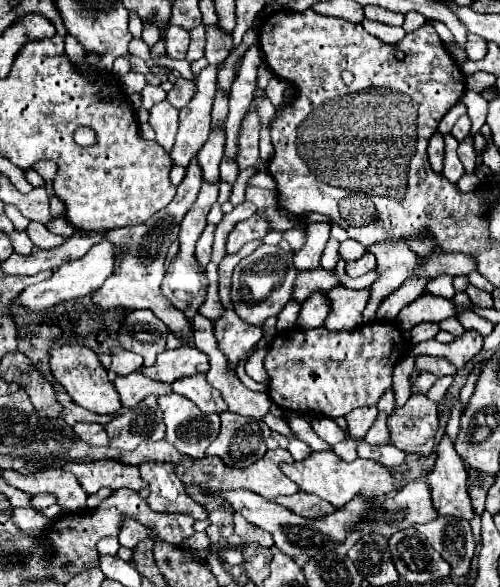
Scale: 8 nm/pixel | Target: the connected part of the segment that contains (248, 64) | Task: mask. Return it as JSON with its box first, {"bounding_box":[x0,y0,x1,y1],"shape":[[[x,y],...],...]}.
{"bounding_box":[225,46,261,158],"shape":[[[251,46],[249,52],[245,52],[243,64],[239,68],[239,74],[235,82],[231,84],[229,94],[229,116],[227,116],[227,140],[225,140],[225,152],[233,158],[237,150],[237,128],[241,120],[245,118],[245,112],[249,110],[249,104],[253,100],[253,92],[257,88],[257,66],[261,64],[261,52],[259,46]]]}

